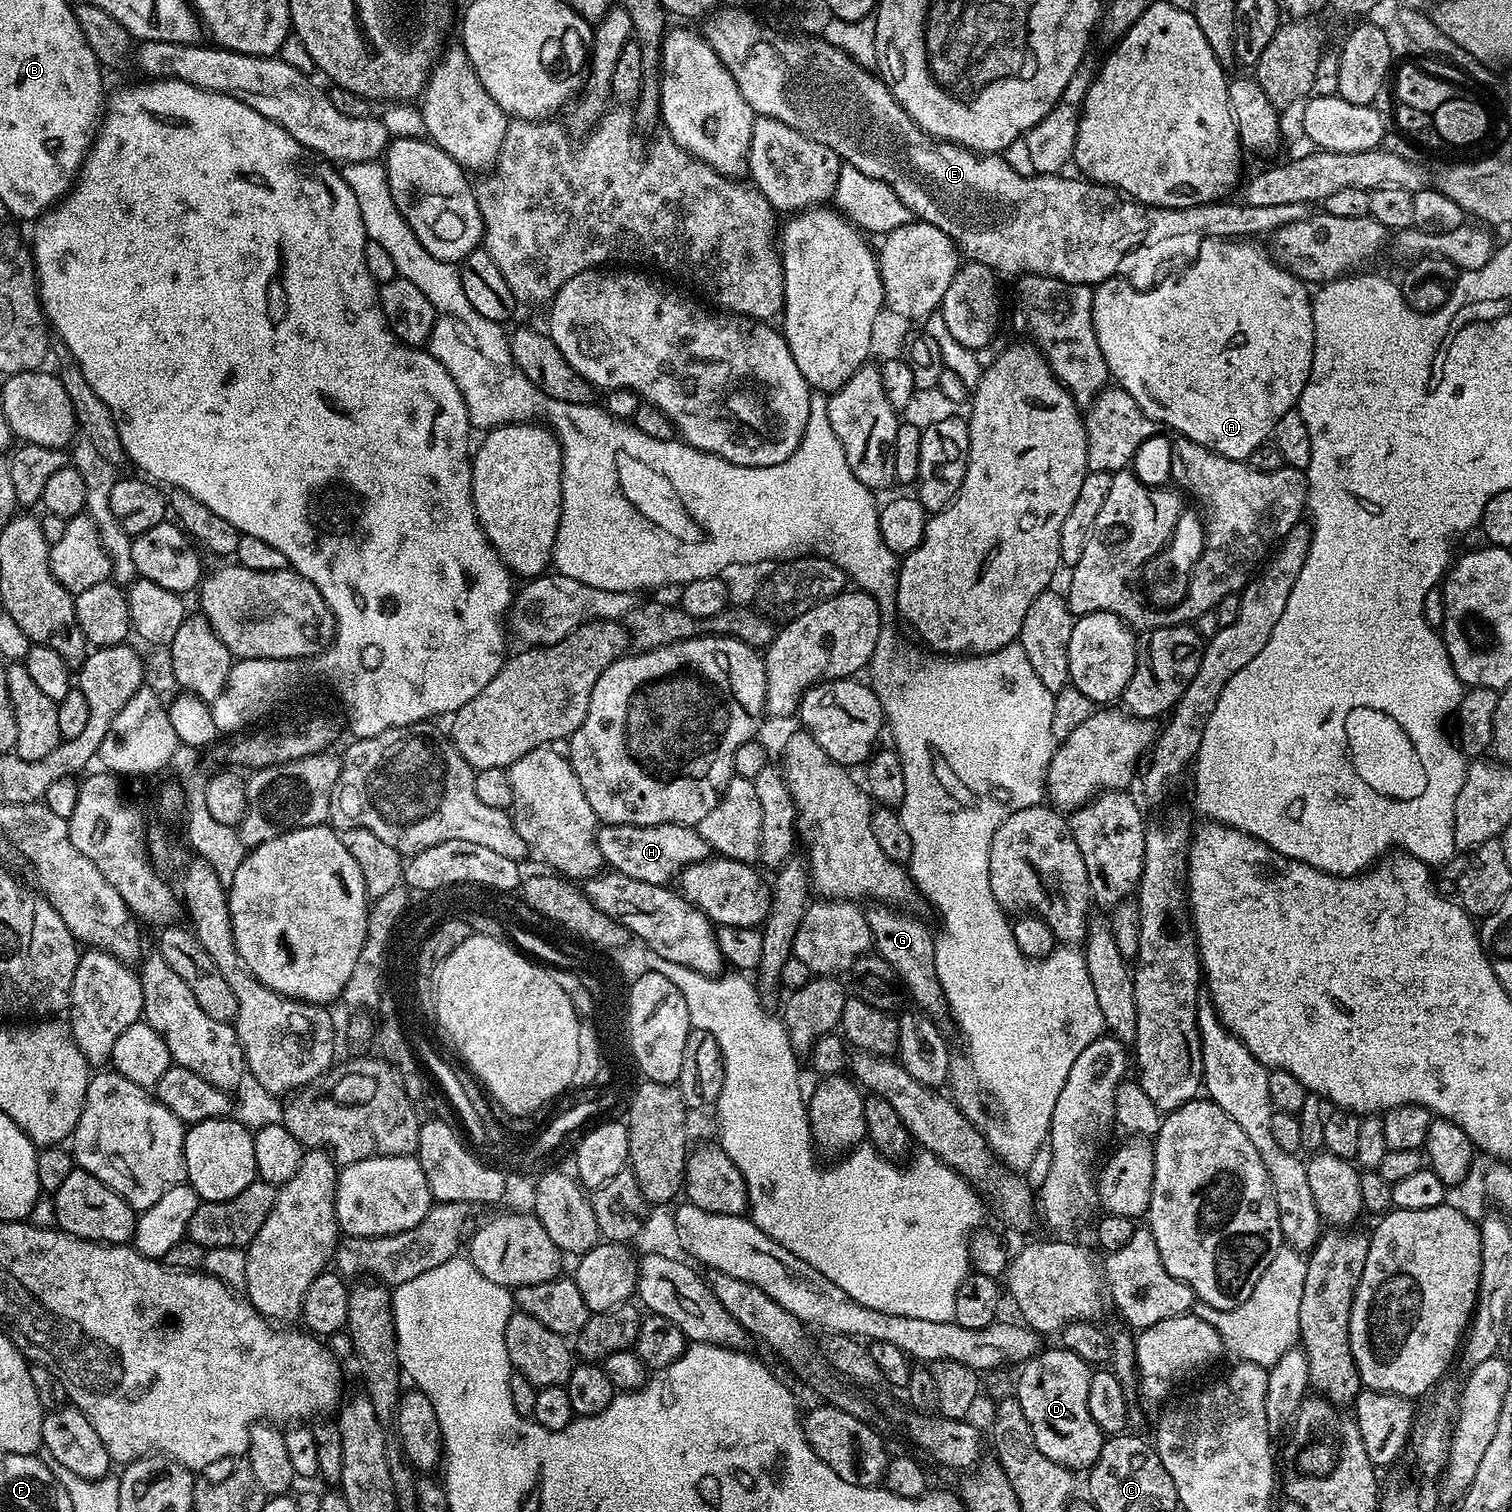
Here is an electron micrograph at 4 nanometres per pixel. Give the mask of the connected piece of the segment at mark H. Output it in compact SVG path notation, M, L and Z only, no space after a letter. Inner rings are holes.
M605 824L597 827L596 841L604 863L611 871L651 884L667 885L671 876L672 879L679 877L685 868L697 864L699 860L707 860L710 856L708 843L695 827L687 824Z

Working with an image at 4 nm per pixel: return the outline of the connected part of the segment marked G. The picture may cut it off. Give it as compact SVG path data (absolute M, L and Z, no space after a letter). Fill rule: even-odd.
M879 902L873 903L867 909L868 925L872 931L872 943L874 945L875 955L886 958L886 962L890 962L890 966L894 966L896 971L897 981L912 995L912 1000L917 1009L922 1012L927 1012L929 1016L939 1017L939 1012L943 1013L946 1008L946 997L942 986L938 982L938 974L934 966L934 946L936 945L936 937L933 929L928 929L922 921L916 916L911 916L911 911L905 910L900 906L891 904L882 904Z

